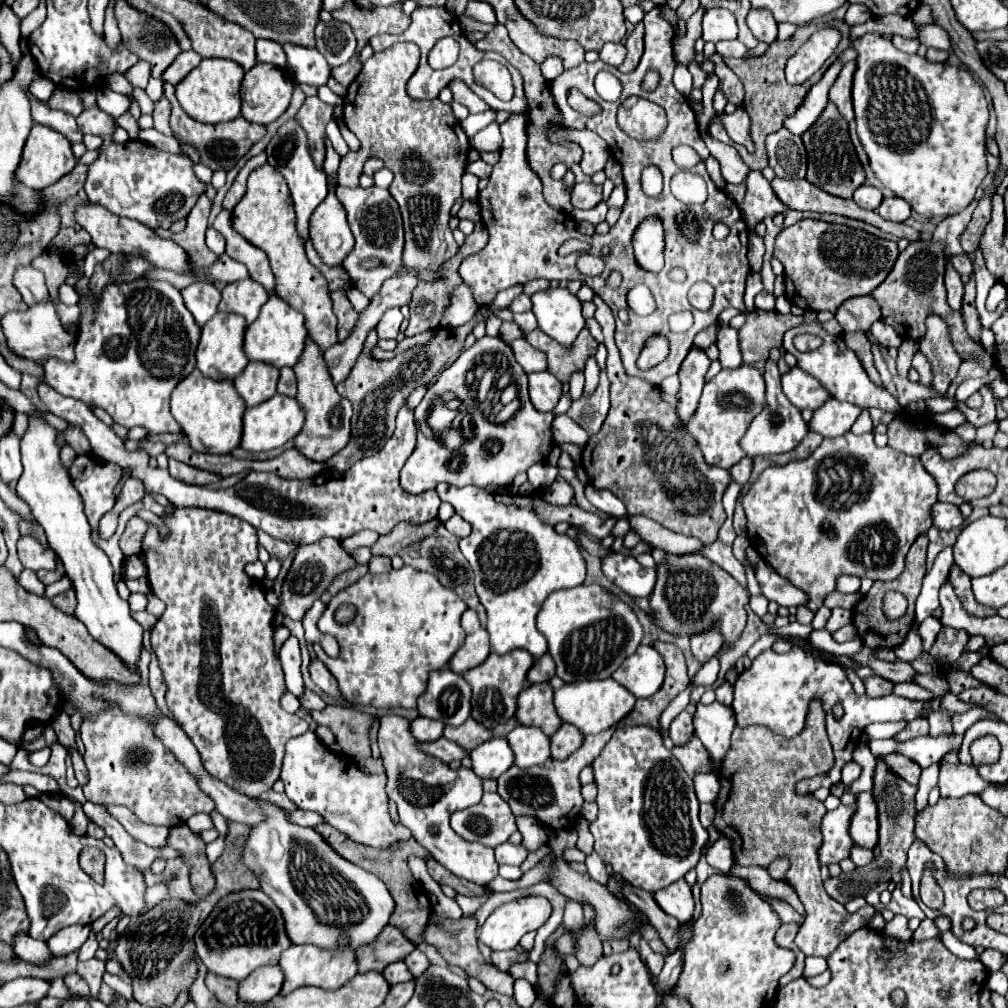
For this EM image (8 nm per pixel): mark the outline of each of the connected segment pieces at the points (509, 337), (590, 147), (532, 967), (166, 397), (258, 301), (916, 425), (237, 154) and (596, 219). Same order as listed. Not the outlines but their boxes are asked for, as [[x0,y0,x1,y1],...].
[[500,322,522,342],[567,129,610,176],[509,962,538,986],[44,276,200,436],[218,278,270,324],[888,412,998,460],[164,82,266,172],[572,202,608,226]]

